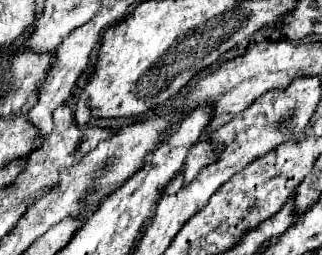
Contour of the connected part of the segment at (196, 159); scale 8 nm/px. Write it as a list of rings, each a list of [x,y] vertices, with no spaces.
[[[198,142],[194,146],[194,150],[186,156],[186,166],[184,166],[184,174],[186,174],[186,182],[190,178],[194,178],[194,174],[198,174],[198,170],[202,170],[202,166],[206,162],[210,162],[210,158],[214,158],[214,150],[210,150],[210,146],[206,146],[206,142]]]

